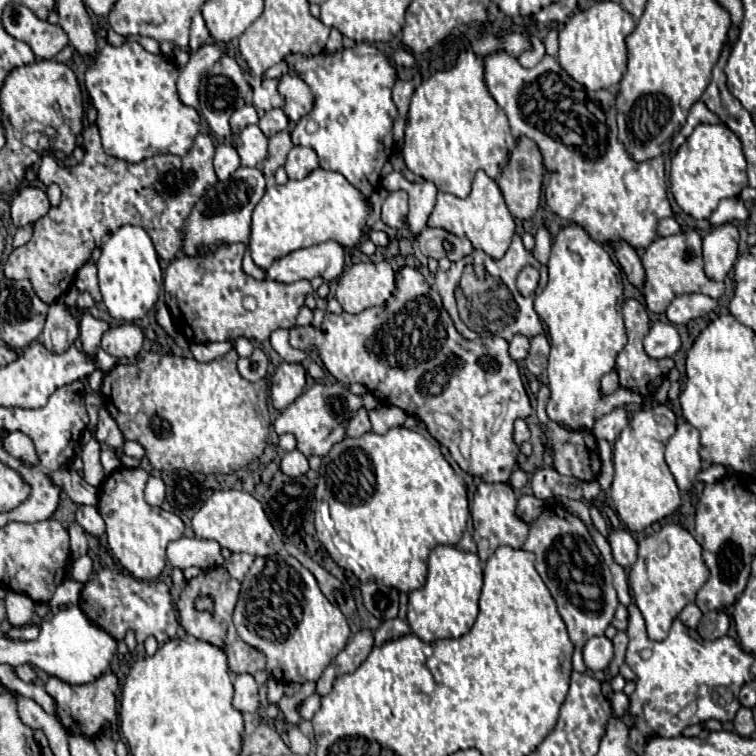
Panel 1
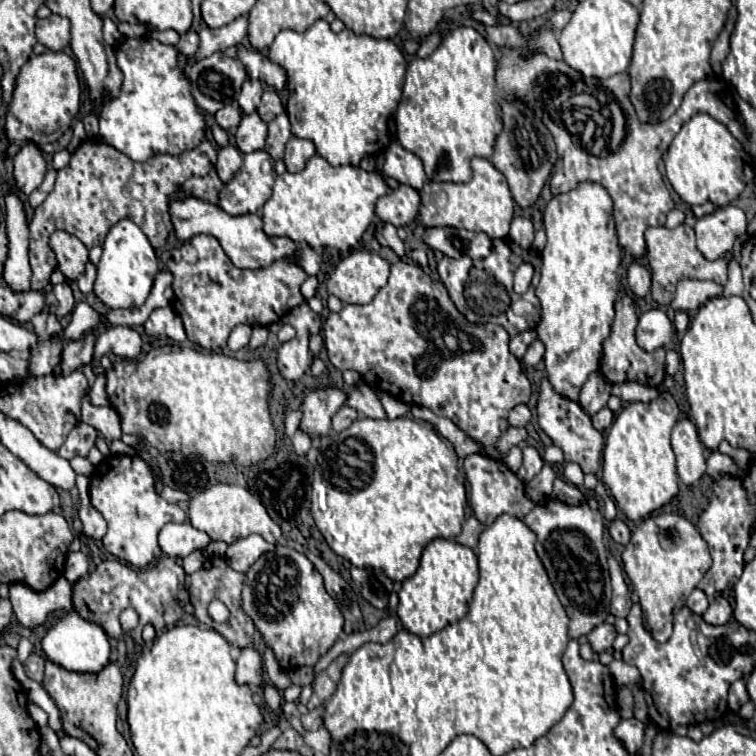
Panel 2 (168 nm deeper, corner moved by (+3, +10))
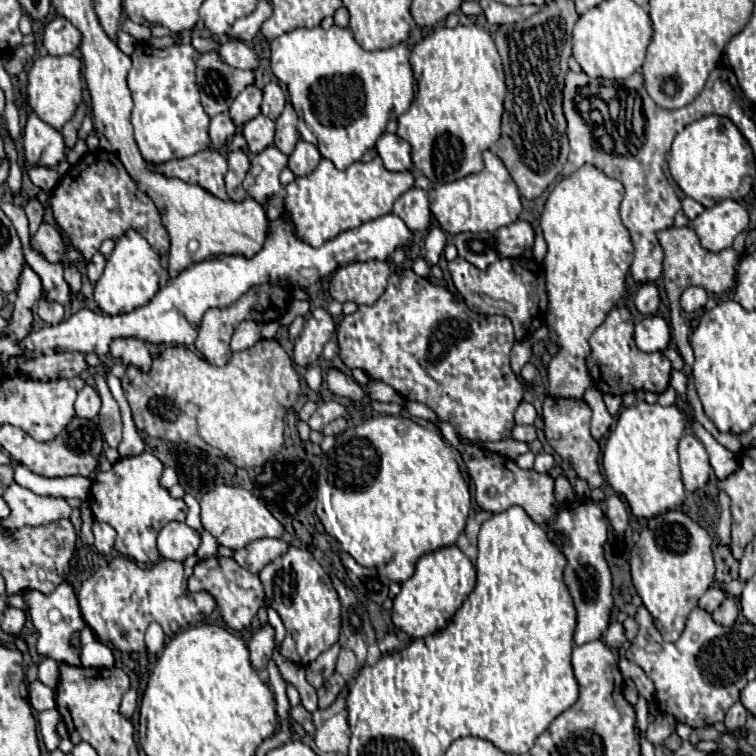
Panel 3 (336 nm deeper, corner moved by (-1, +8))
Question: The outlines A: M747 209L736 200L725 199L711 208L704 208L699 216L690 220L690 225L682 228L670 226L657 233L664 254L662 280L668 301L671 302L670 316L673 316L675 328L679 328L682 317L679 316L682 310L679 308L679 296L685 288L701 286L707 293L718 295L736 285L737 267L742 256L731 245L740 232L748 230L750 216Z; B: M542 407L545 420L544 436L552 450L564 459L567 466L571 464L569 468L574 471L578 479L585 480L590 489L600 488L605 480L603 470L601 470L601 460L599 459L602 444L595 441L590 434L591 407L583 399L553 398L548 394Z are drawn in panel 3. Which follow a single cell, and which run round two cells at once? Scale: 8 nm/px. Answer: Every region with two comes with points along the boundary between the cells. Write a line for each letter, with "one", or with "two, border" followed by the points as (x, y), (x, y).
A: two, border (690, 225), (700, 243), (710, 251), (716, 252), (725, 247), (730, 247)
B: one

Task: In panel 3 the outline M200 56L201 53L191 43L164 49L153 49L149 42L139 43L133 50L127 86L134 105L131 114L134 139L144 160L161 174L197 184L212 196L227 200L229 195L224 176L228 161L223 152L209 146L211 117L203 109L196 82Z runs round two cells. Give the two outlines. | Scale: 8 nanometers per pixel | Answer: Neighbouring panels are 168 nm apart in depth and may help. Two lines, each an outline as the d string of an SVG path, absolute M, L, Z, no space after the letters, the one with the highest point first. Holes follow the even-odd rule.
M149 42L139 43L130 55L133 64L128 72L127 86L134 105L131 114L134 139L140 154L153 168L210 148L208 125L211 117L203 109L196 82L200 56L191 43L153 49Z
M207 148L194 156L170 160L155 168L165 176L179 178L189 184L197 184L212 196L227 200L229 195L224 181L227 167L228 161L223 152Z

